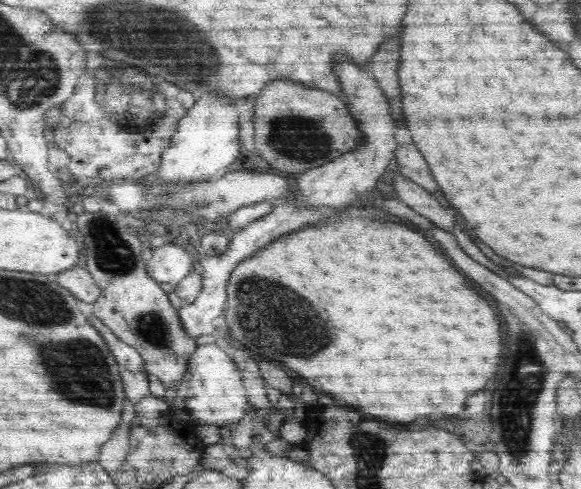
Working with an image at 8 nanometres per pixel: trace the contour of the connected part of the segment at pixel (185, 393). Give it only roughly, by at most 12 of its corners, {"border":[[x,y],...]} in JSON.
{"border":[[200,345],[174,405],[193,428],[235,426],[248,412],[230,351]]}

